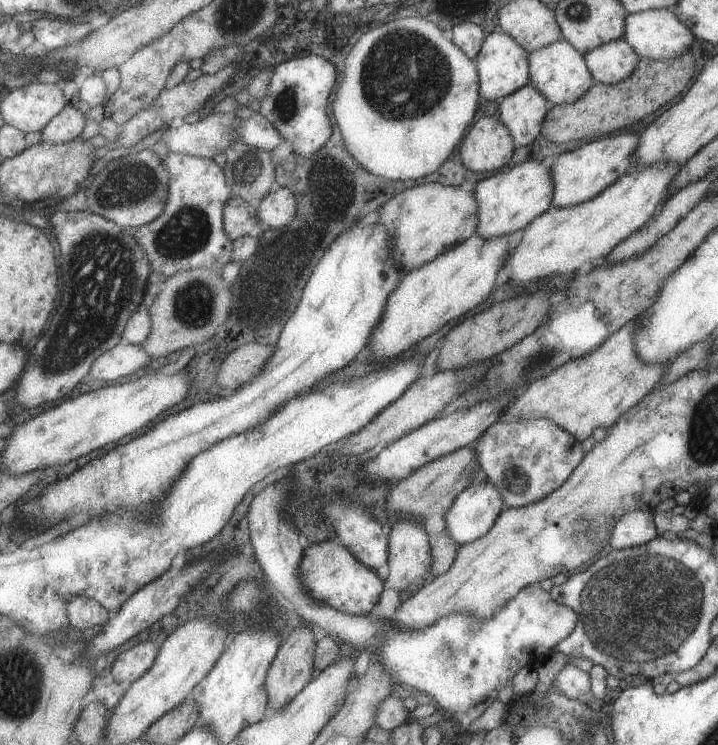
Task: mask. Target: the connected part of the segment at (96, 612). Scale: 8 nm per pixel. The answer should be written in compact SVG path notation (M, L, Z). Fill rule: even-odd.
M83 595L68 598L68 615L71 626L85 630L97 624L109 622L109 609L98 600Z

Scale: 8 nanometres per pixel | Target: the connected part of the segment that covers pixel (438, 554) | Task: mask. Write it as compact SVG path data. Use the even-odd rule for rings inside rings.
M443 525L436 534L431 534L430 541L434 556L432 573L434 574L433 578L437 578L452 570L458 557L460 544L451 536L446 525Z

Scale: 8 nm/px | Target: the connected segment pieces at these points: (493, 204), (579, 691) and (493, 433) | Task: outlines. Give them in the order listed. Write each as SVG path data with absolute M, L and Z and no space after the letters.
M525 160L509 170L502 170L477 184L473 191L479 202L477 233L483 238L507 237L517 230L525 230L537 217L553 206L555 185L552 170L537 160Z
M568 662L562 668L552 686L557 687L569 698L580 700L584 703L589 702L592 697L591 679L588 672L573 664L573 662Z
M545 417L510 423L499 421L492 424L477 442L472 443L471 448L476 451L481 468L485 469L488 478L498 486L504 501L511 509L520 509L542 501L552 492L559 490L583 462L586 453L584 444L580 440Z

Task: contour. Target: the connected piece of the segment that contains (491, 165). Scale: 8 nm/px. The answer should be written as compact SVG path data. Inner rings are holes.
M500 116L481 117L461 144L462 161L475 172L505 169L515 156L516 142Z

